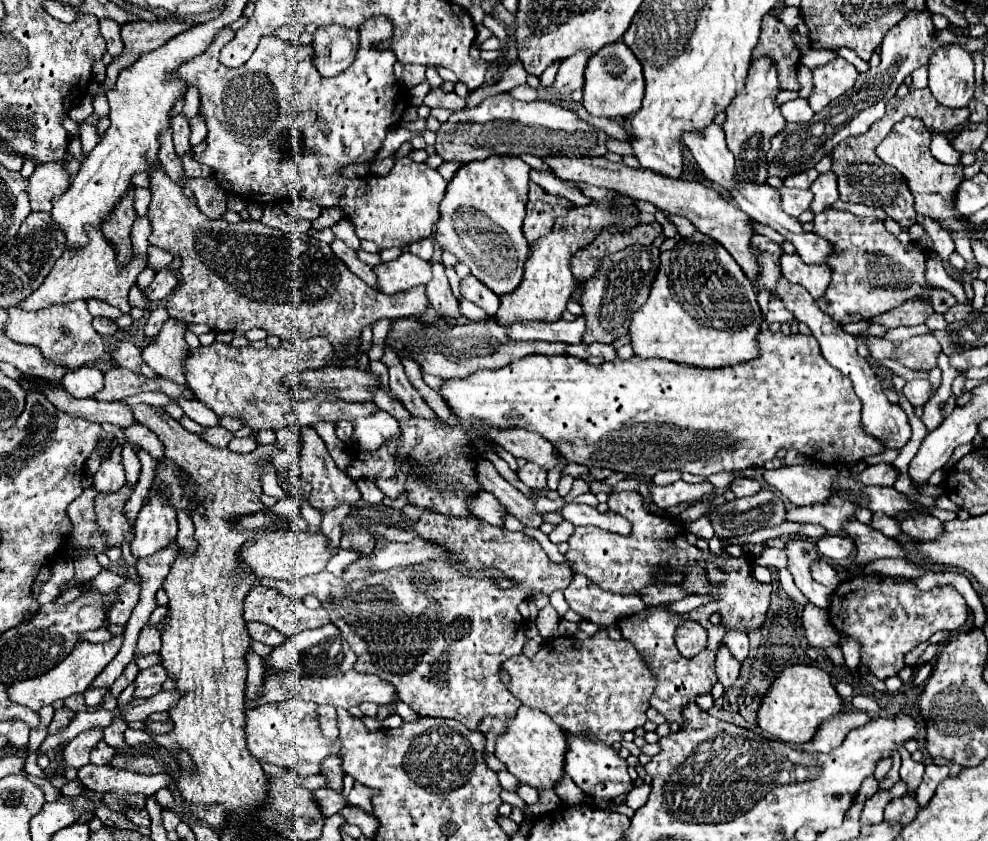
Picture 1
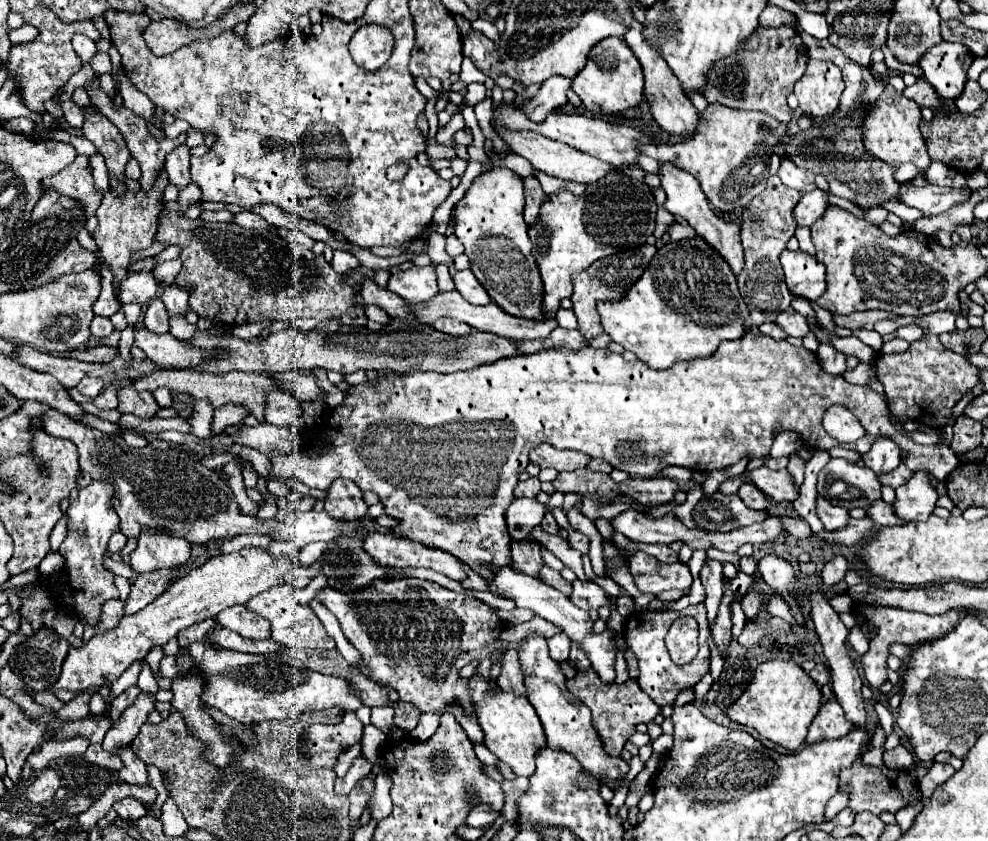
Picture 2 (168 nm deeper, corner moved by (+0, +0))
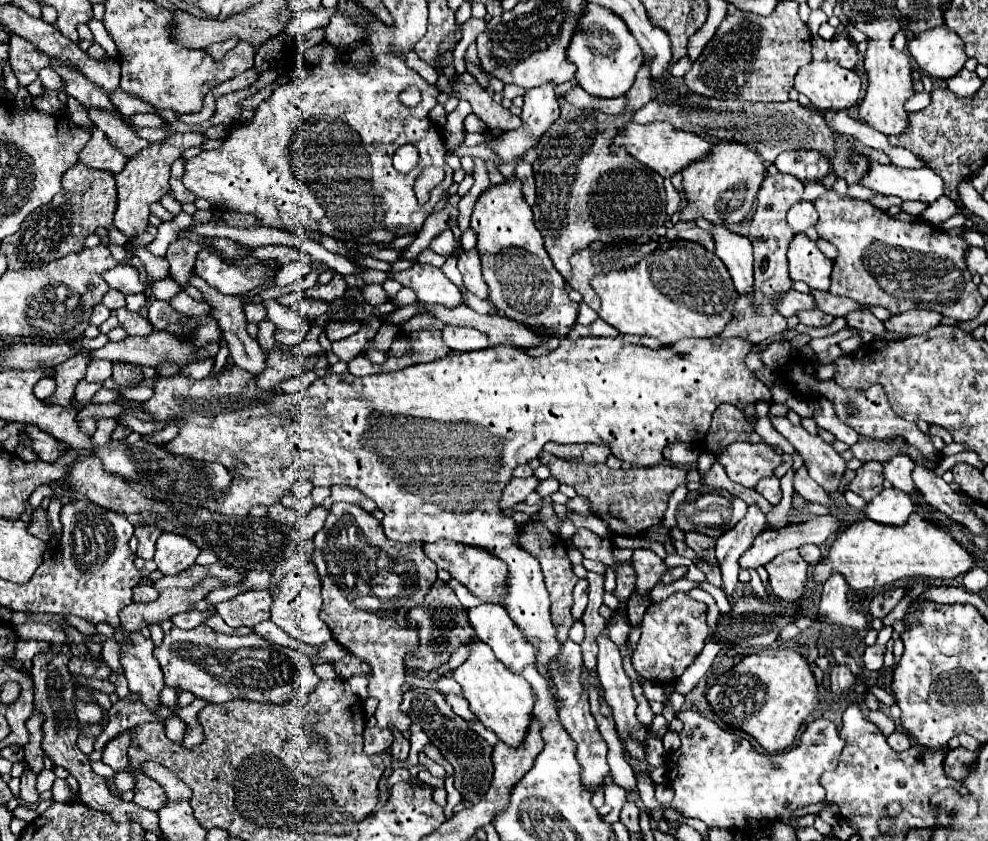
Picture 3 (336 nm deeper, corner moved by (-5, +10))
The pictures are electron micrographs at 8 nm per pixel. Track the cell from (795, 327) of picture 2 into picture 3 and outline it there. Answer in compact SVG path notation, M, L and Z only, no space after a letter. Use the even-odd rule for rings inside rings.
M805 310L805 312L799 312L799 322L807 324L807 326L829 326L835 318L829 316L829 314L821 314L819 310Z

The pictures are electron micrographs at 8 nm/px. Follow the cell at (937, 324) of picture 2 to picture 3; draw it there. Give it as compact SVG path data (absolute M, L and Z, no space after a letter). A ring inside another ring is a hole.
M909 310L887 318L883 324L887 330L901 332L907 336L917 336L917 334L929 332L929 328L935 328L941 320L943 316L931 310Z

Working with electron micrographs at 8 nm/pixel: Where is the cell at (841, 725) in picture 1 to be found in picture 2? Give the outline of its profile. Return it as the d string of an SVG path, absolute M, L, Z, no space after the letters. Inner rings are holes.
M830 700L820 708L816 718L812 720L806 736L806 744L816 744L822 740L836 740L846 736L854 728L852 722L846 720L842 706L836 700Z

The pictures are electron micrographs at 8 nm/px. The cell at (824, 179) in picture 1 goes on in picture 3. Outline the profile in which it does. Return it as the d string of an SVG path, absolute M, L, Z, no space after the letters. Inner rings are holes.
M797 202L787 212L787 224L793 228L795 234L807 232L807 228L817 224L817 212L811 202Z

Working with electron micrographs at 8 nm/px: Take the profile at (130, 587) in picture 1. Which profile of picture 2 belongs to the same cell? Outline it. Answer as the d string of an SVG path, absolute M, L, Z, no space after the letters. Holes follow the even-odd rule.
M156 570L154 574L138 574L130 580L130 594L124 602L124 614L136 614L146 604L150 604L156 596L166 590L168 580L172 580L176 572L172 570Z

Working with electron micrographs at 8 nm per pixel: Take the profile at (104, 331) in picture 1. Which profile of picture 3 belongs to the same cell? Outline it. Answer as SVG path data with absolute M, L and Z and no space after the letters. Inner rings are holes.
M97 304L97 308L93 310L93 314L91 314L91 318L89 318L89 324L101 326L109 316L111 316L111 310L109 310L105 304Z

